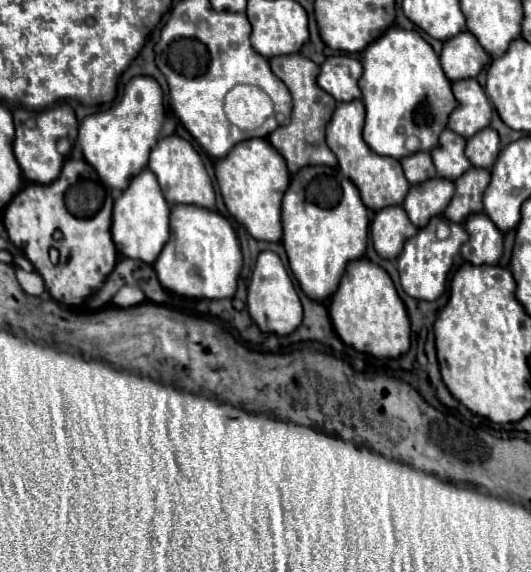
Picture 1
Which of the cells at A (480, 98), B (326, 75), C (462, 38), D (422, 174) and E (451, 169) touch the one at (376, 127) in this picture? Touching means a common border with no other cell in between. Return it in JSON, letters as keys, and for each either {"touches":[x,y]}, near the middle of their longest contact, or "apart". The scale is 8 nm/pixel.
{"A":{"touches":[456,101]},"B":{"touches":[359,79]},"C":{"touches":[442,70]},"D":{"touches":[414,153]},"E":{"touches":[438,138]}}

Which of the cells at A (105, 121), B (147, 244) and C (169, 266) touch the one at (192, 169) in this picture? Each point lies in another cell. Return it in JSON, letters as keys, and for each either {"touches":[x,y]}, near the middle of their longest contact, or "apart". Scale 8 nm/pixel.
{"A":{"touches":[151,151]},"B":{"touches":[158,185]},"C":{"touches":[193,205]}}

